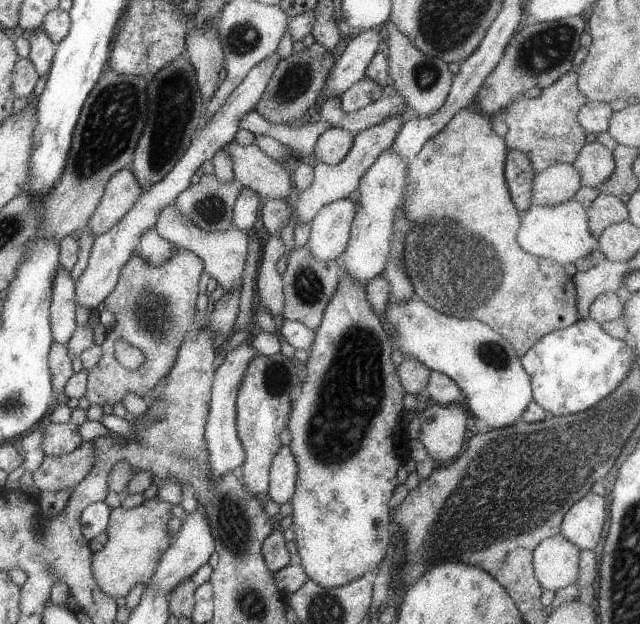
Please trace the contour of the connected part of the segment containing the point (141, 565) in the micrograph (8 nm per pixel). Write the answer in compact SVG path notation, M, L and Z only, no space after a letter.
M155 499L143 500L139 506L123 509L116 507L110 511L107 527L105 528L106 542L100 550L91 554L91 569L94 580L105 595L118 599L124 599L134 585L146 586L153 575L157 561L161 553L171 540L171 533L166 527L166 521L173 517L170 513L172 505L163 500Z

